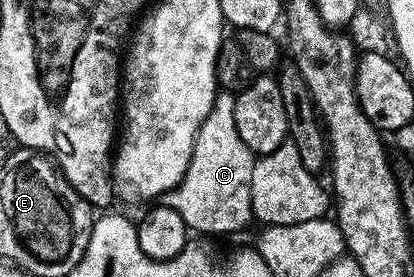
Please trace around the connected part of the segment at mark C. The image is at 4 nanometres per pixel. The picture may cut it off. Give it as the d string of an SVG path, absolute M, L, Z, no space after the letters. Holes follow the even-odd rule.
M225 90L215 95L212 110L196 134L188 170L178 187L173 189L174 200L169 201L168 207L176 210L176 214L185 216L187 225L231 228L238 232L246 223L254 220L250 205L250 183L256 157L248 150L248 146L244 146L244 138L240 138L234 98L235 93ZM198 212L214 212L214 216L201 216Z

